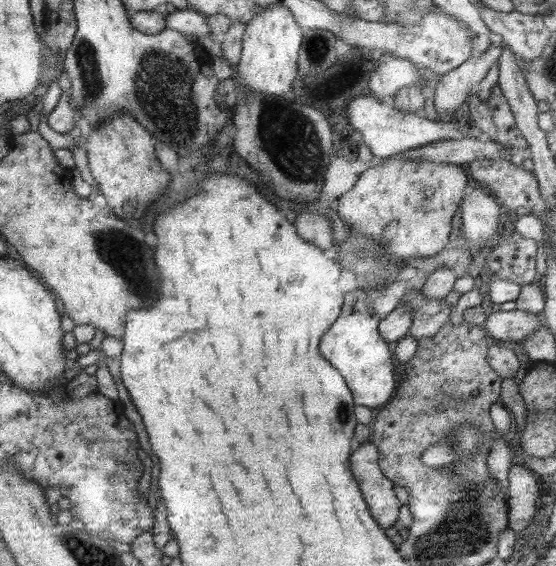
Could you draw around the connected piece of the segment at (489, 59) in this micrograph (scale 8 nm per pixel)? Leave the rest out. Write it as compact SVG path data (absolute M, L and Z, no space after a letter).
M494 39L481 55L473 54L458 68L439 76L431 93L436 113L443 118L450 117L458 105L476 92L481 79L492 65L497 64L500 55L501 47Z

